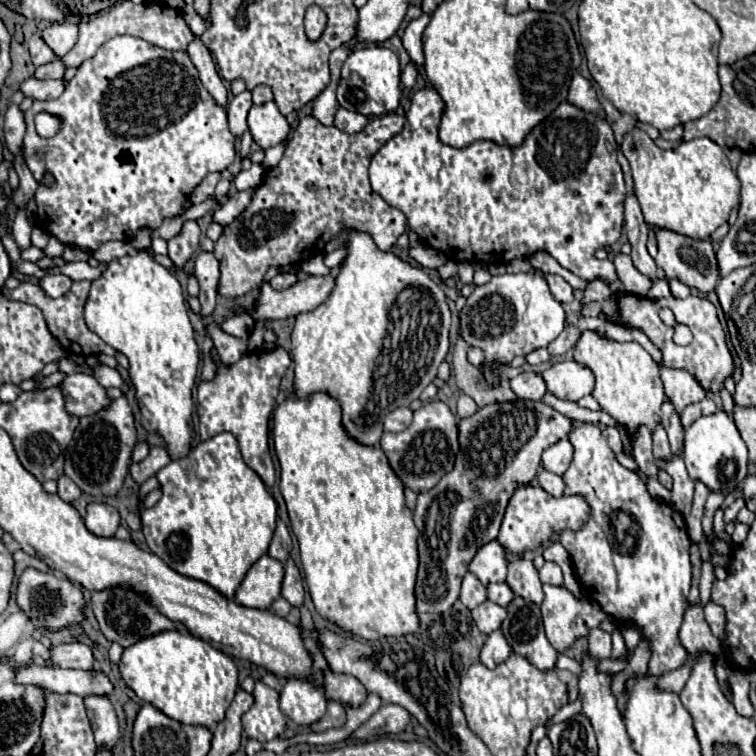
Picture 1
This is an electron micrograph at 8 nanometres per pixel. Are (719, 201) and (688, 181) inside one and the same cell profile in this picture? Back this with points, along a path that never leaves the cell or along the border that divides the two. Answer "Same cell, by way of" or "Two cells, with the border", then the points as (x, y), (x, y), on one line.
Same cell, by way of (704, 196)

